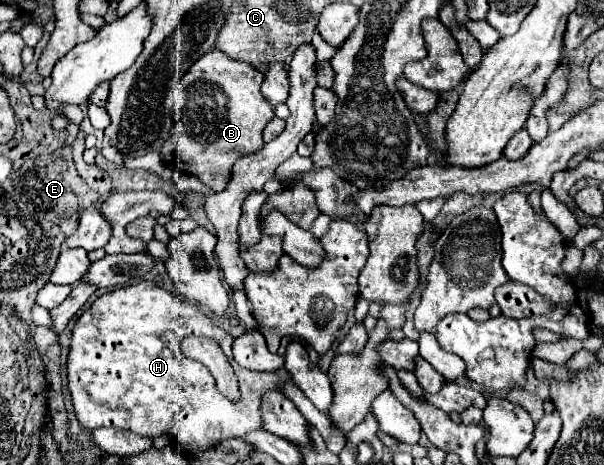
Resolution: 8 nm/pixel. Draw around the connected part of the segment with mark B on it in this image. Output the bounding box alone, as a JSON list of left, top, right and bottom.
[161,49,273,193]

